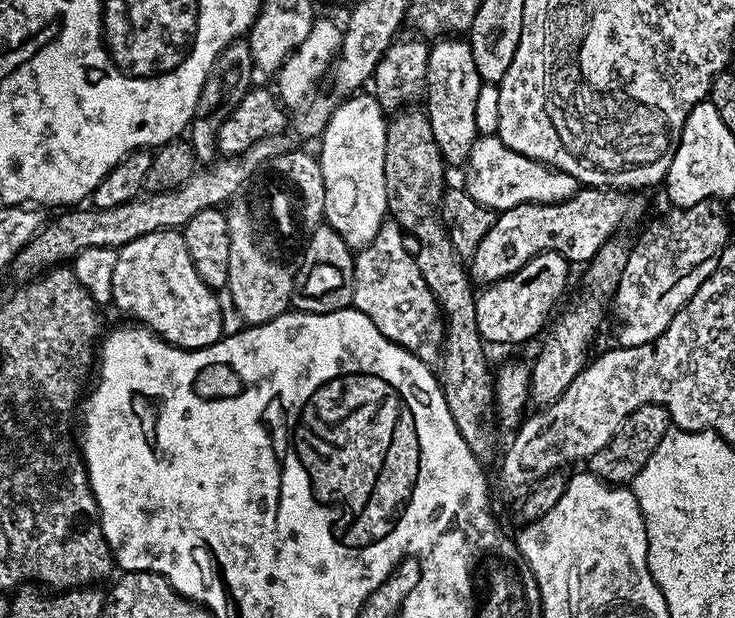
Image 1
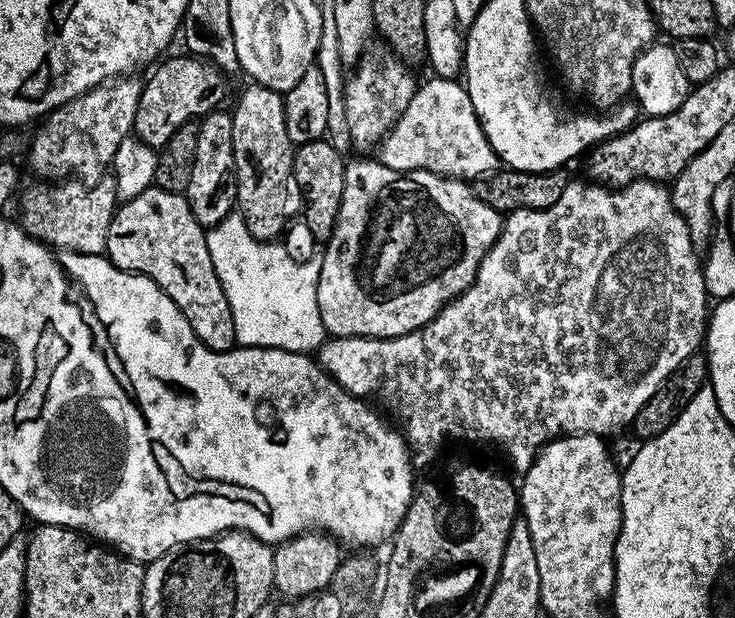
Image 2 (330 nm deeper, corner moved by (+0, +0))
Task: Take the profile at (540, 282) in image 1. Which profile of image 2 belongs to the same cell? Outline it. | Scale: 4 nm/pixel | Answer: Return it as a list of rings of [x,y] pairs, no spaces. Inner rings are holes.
[[[379,159],[356,160],[344,169],[344,185],[342,186],[342,206],[338,210],[336,225],[332,237],[323,245],[324,257],[319,257],[320,273],[318,274],[318,310],[324,323],[324,331],[328,334],[359,334],[361,336],[401,336],[407,332],[418,330],[440,313],[445,304],[460,296],[472,283],[480,269],[482,258],[492,249],[494,242],[504,228],[501,213],[496,212],[486,202],[480,200],[475,191],[472,192],[460,178],[439,176],[433,172],[395,172],[380,163]]]

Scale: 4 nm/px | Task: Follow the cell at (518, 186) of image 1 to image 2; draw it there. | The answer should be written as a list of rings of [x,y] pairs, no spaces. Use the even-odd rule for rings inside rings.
[[[431,78],[419,85],[406,110],[398,118],[398,122],[388,135],[381,139],[378,145],[378,159],[390,170],[395,172],[433,172],[439,176],[458,178],[463,175],[462,157],[470,162],[478,164],[484,170],[488,164],[497,163],[496,152],[490,146],[486,134],[480,125],[478,114],[474,110],[474,102],[470,102],[470,94],[463,83],[456,80],[441,80]]]

